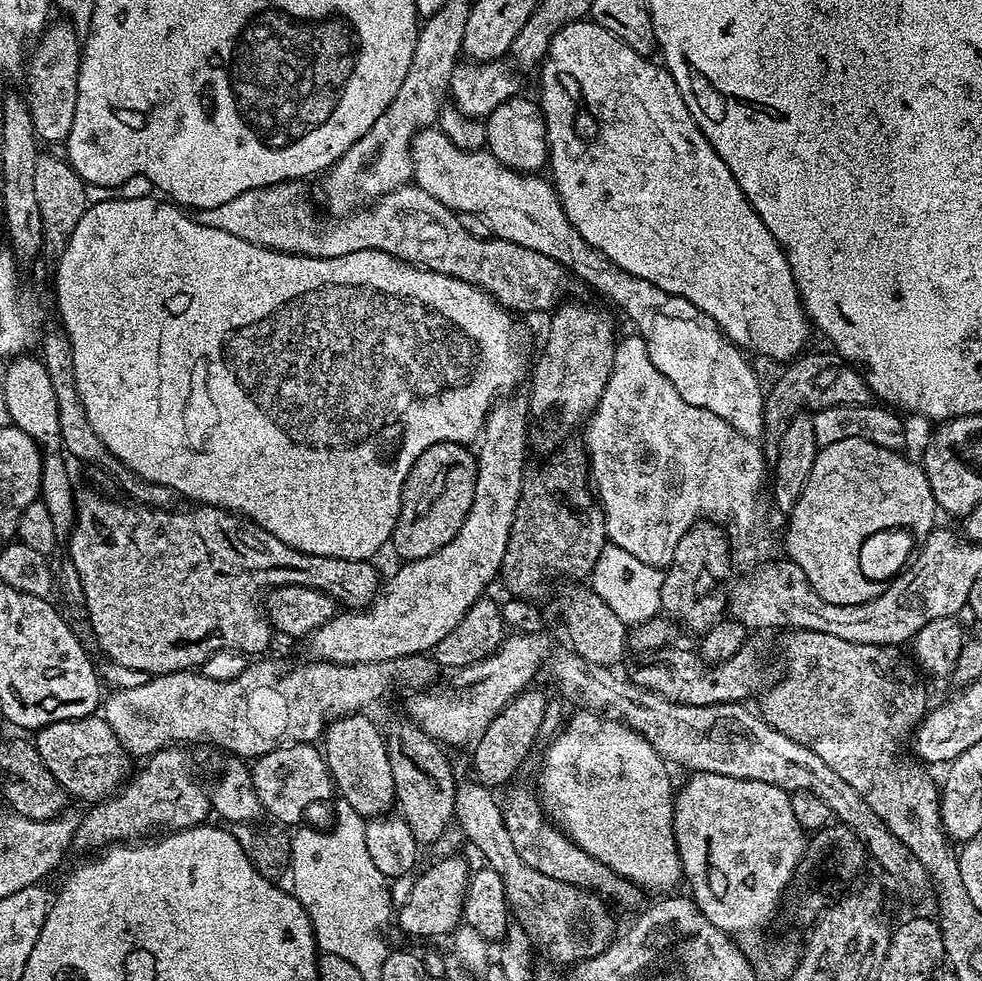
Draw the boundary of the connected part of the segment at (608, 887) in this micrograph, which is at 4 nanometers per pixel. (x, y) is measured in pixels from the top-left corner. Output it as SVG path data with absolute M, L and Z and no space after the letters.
M511 788L507 789L508 797L502 800L505 826L511 841L514 842L518 858L526 866L533 867L534 870L541 871L550 878L575 884L578 888L586 888L605 897L613 896L616 900L632 900L638 895L636 885L623 880L617 872L610 870L610 866L586 854L586 850L582 850L565 832L561 832L555 824L546 819L537 793L533 789L531 792L528 788Z

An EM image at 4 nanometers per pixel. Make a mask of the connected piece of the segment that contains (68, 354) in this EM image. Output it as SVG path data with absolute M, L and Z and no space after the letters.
M57 330L57 332L52 332L45 337L43 335L40 340L41 346L40 361L46 368L48 379L56 397L62 446L67 455L86 462L100 464L104 468L105 474L113 476L117 484L126 492L124 494L135 503L145 504L148 508L158 508L167 512L177 511L177 507L172 505L172 497L177 495L175 490L170 486L150 482L146 478L142 478L142 474L134 474L134 470L127 468L121 460L114 458L114 454L110 454L106 450L105 443L98 438L98 434L94 433L94 428L90 425L89 418L86 416L85 407L82 406L81 396L78 394L77 375L74 374L73 348L67 333Z

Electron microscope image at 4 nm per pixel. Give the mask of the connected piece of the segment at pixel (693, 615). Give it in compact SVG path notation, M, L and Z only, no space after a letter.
M697 522L690 530L686 530L686 534L682 534L678 546L674 546L674 558L666 566L662 590L660 591L660 607L665 613L669 612L667 615L673 621L676 619L678 623L685 624L690 631L697 632L697 634L707 632L712 624L725 615L726 592L723 587L721 589L716 587L724 579L726 579L725 581L729 579L728 544L730 548L729 537L721 525L715 522Z

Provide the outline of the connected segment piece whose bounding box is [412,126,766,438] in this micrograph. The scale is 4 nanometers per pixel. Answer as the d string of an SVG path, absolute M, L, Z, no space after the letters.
M436 126L421 128L412 140L412 180L416 187L426 190L426 194L438 198L442 206L457 214L465 212L480 215L489 224L489 230L495 239L518 242L518 246L526 246L526 250L538 250L538 254L554 258L554 262L561 264L571 275L573 272L578 279L585 280L592 288L597 288L606 299L613 300L636 323L635 331L644 340L650 362L654 362L656 369L668 379L674 390L678 390L683 400L690 402L690 406L698 406L710 410L710 414L718 414L718 418L730 422L730 426L734 426L734 430L744 436L760 438L760 435L765 435L766 392L763 387L760 389L760 380L756 377L755 370L748 365L749 357L721 332L720 327L707 314L698 310L698 306L694 306L686 298L672 296L666 290L658 290L658 286L642 278L634 278L614 266L601 252L594 250L566 218L555 187L542 177L540 174L515 172L513 168L498 162L498 158L494 158L494 154L487 150L465 152L463 148L450 142L450 138L446 138L446 134Z

